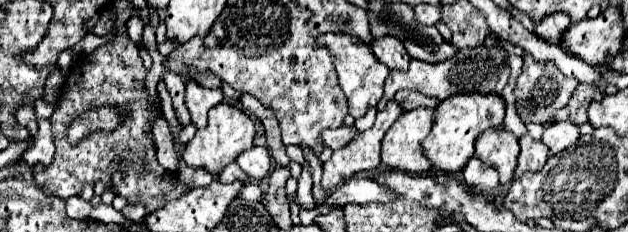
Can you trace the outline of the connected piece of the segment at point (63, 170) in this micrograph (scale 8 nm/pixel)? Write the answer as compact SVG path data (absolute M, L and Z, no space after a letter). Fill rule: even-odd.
M126 24L116 28L114 38L108 44L96 48L82 62L84 66L74 66L66 78L58 106L50 116L56 144L54 160L46 168L32 166L34 182L38 182L46 194L64 200L78 196L86 184L102 182L106 190L110 190L114 196L126 198L128 204L142 202L146 206L146 214L160 210L168 200L192 190L174 172L164 170L156 160L152 124L158 118L158 108L154 108L154 100L146 90L144 80L148 70L138 56L136 44L130 42L126 34ZM98 106L118 106L118 110L130 110L130 118L126 118L126 122L122 122L122 126L110 134L90 134L90 138L82 138L78 146L70 146L70 142L66 142L66 126L70 126L78 114L86 110L98 110Z

